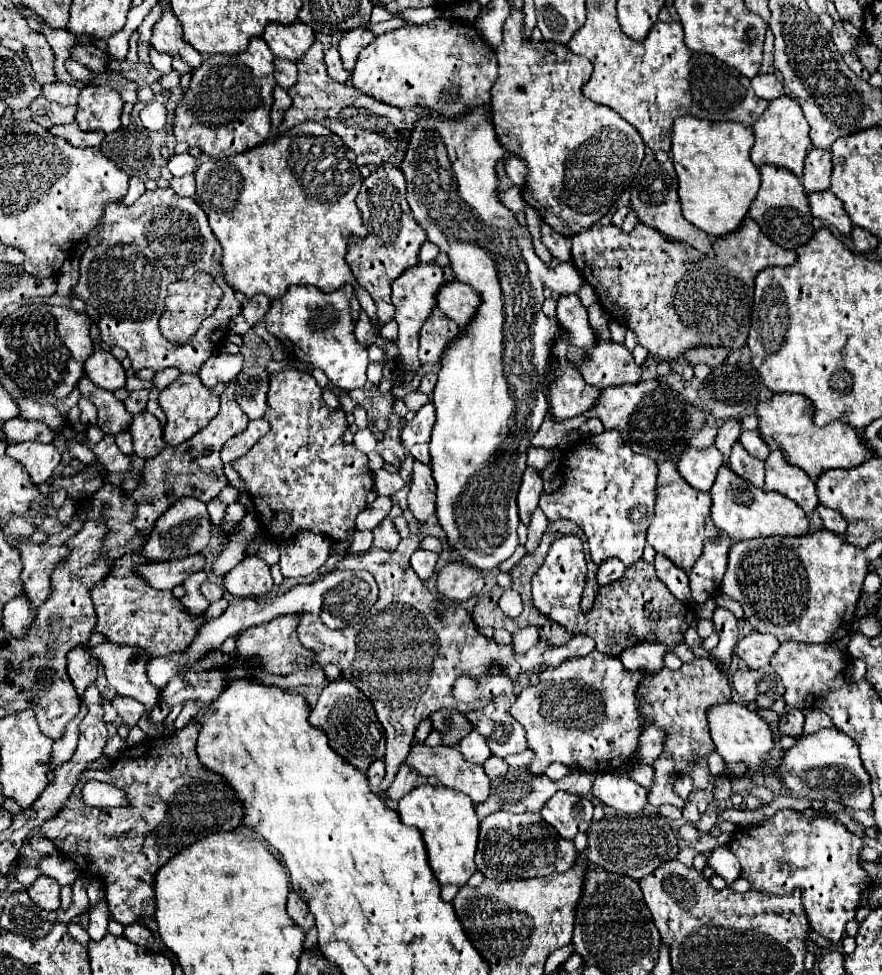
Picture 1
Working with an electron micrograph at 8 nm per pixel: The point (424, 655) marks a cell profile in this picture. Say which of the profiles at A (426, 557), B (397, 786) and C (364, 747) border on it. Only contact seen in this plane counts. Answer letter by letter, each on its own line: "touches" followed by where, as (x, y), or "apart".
A: touches (413, 568)
B: touches (393, 779)
C: touches (373, 707)

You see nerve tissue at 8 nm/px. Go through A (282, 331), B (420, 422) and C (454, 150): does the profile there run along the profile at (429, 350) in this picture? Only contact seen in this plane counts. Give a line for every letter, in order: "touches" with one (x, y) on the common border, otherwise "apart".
A: apart
B: apart
C: touches (446, 341)

